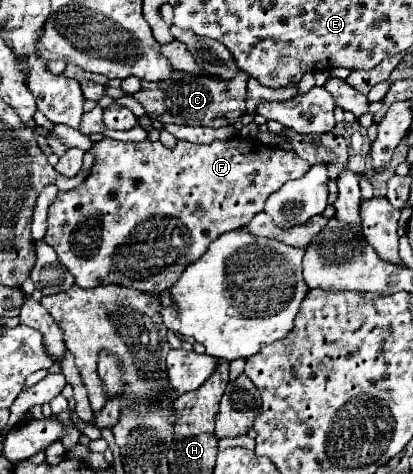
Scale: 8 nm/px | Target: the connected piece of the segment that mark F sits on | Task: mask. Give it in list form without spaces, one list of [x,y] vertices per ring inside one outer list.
[[[103,137],[93,143],[89,153],[95,157],[95,163],[87,179],[71,191],[59,191],[49,207],[45,243],[55,249],[59,261],[69,269],[79,287],[95,289],[113,283],[145,293],[161,293],[177,283],[185,267],[195,263],[211,241],[225,231],[249,223],[253,215],[263,211],[265,199],[273,191],[291,179],[303,177],[311,167],[291,149],[241,137],[209,145],[179,141],[173,149],[159,141],[123,143]]]

